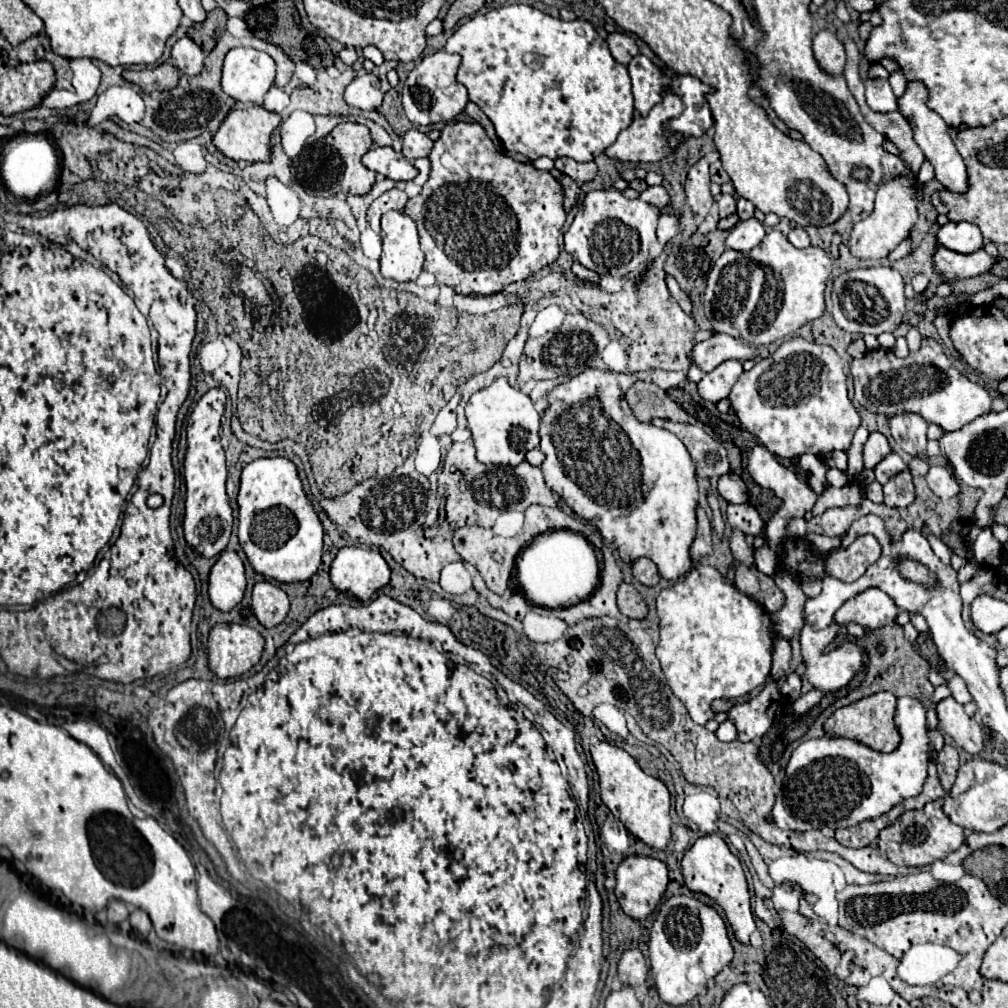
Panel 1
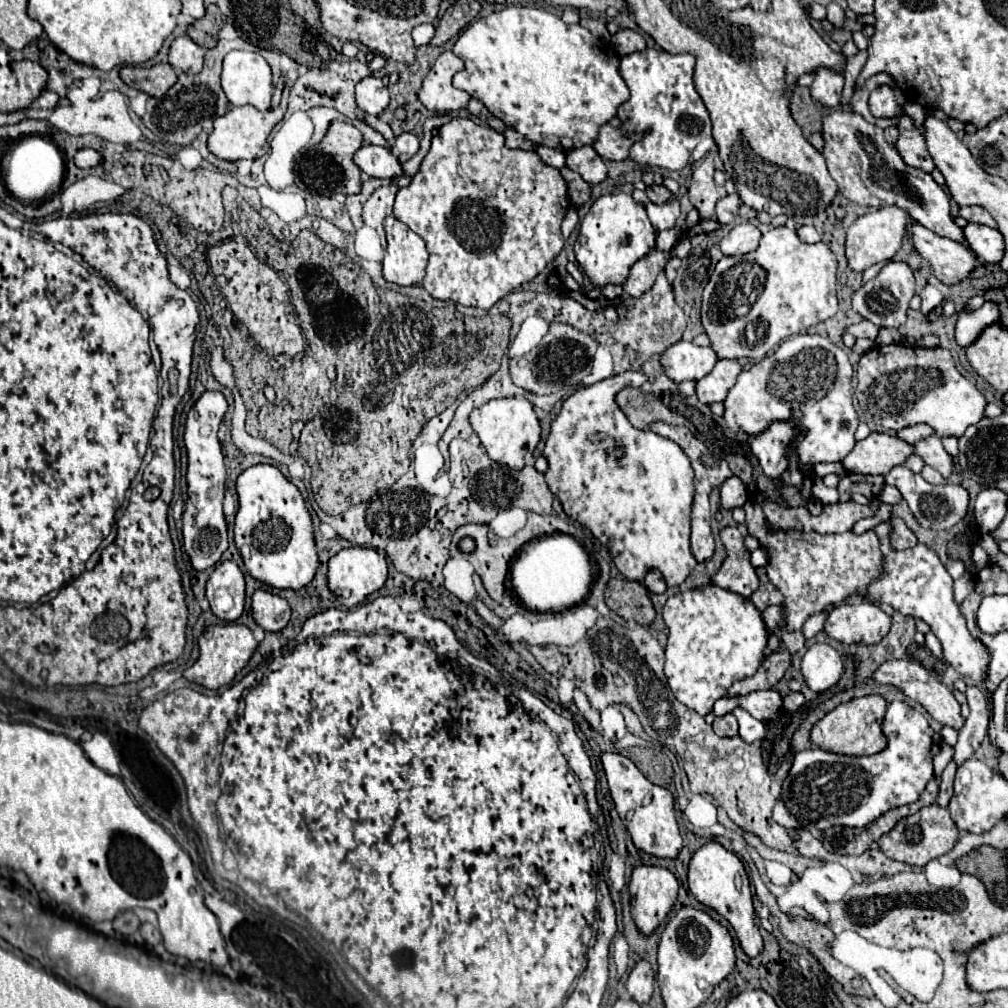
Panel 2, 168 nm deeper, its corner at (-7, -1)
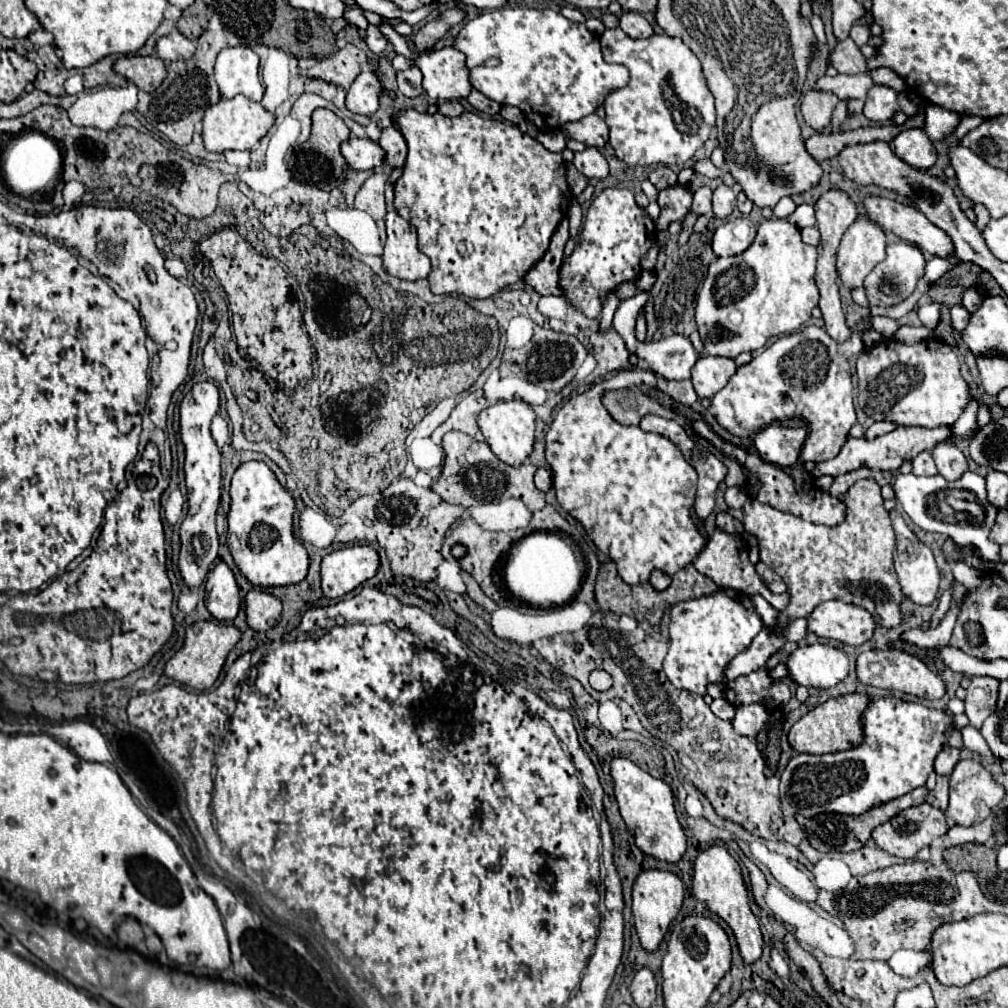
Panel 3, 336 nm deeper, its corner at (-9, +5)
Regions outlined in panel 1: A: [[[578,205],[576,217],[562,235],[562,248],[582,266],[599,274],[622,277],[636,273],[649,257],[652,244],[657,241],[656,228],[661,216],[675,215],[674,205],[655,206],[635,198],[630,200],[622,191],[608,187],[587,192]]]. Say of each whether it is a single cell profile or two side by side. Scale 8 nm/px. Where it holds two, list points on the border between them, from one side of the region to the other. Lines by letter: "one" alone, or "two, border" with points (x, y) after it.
A: one

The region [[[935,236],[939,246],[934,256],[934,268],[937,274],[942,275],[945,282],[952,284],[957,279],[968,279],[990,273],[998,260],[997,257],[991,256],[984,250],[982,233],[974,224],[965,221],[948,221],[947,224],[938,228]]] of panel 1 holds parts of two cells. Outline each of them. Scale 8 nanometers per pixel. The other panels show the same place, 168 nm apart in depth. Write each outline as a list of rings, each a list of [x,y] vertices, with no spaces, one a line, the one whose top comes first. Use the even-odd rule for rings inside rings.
[[[948,221],[938,228],[936,232],[936,242],[939,247],[961,252],[961,254],[971,254],[983,247],[983,237],[980,229],[968,222]]]
[[[938,246],[934,256],[934,268],[937,274],[942,275],[943,281],[952,284],[957,279],[990,273],[997,260],[997,257],[988,254],[983,247],[971,254],[961,254]]]

